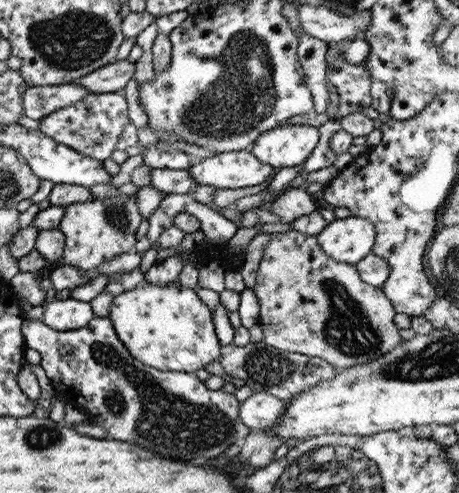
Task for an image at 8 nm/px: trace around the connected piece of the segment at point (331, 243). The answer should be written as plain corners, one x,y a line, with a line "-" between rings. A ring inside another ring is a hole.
355,216
333,219
315,235
319,248
333,260
354,265
372,252
374,226

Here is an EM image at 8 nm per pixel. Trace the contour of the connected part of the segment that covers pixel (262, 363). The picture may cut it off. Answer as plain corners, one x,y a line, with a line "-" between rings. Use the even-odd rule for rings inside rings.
263,341
236,346
232,343
220,346
218,358
225,373
243,380
243,386
249,386
252,392
265,391
275,398
291,400
298,392
303,392
318,382
333,378
336,369
317,357
308,357
287,351
279,351

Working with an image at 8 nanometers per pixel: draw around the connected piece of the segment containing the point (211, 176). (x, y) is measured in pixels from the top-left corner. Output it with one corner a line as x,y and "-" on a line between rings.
246,150
220,153
187,167
188,174
199,186
243,188
271,180
277,169
261,164

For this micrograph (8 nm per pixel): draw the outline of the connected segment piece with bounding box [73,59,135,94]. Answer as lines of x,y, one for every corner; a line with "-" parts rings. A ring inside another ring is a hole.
119,60
107,64
102,68
89,72
73,84
79,85
91,93
106,94
107,92
121,92
124,86
135,74
135,64
128,60

